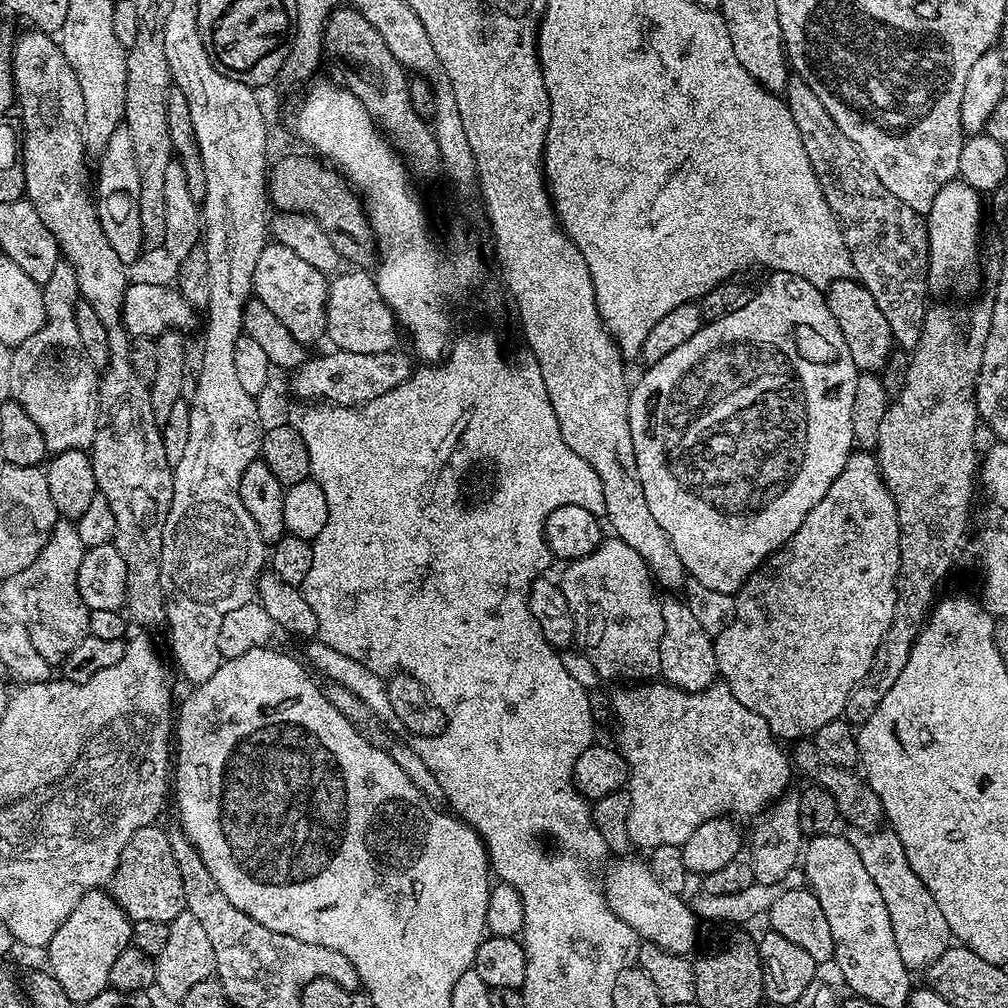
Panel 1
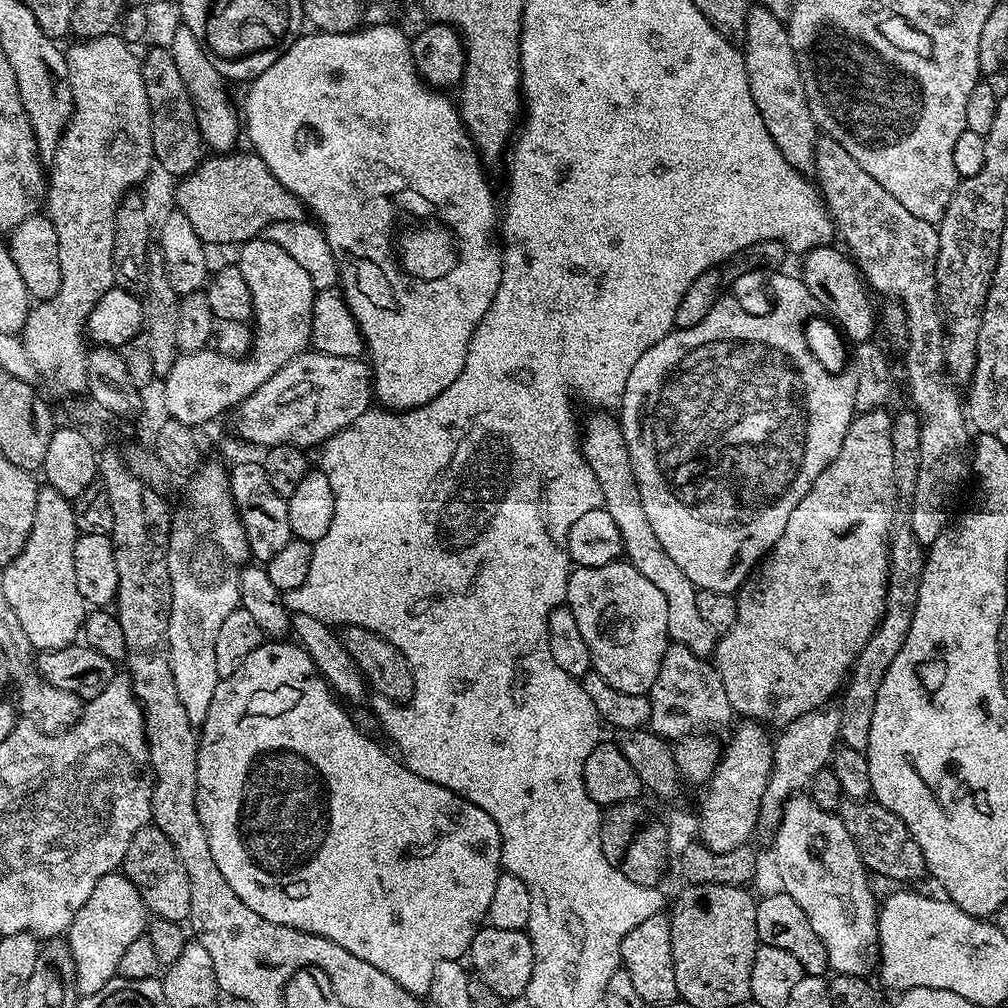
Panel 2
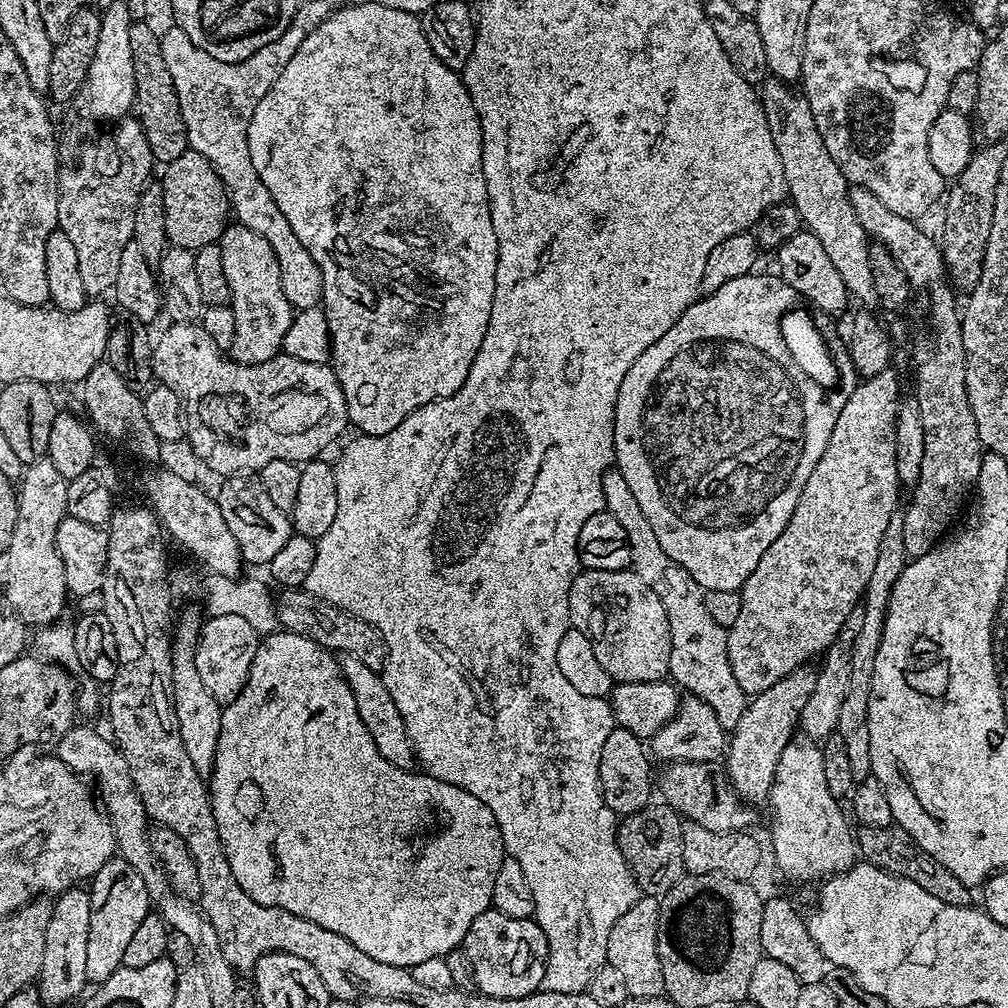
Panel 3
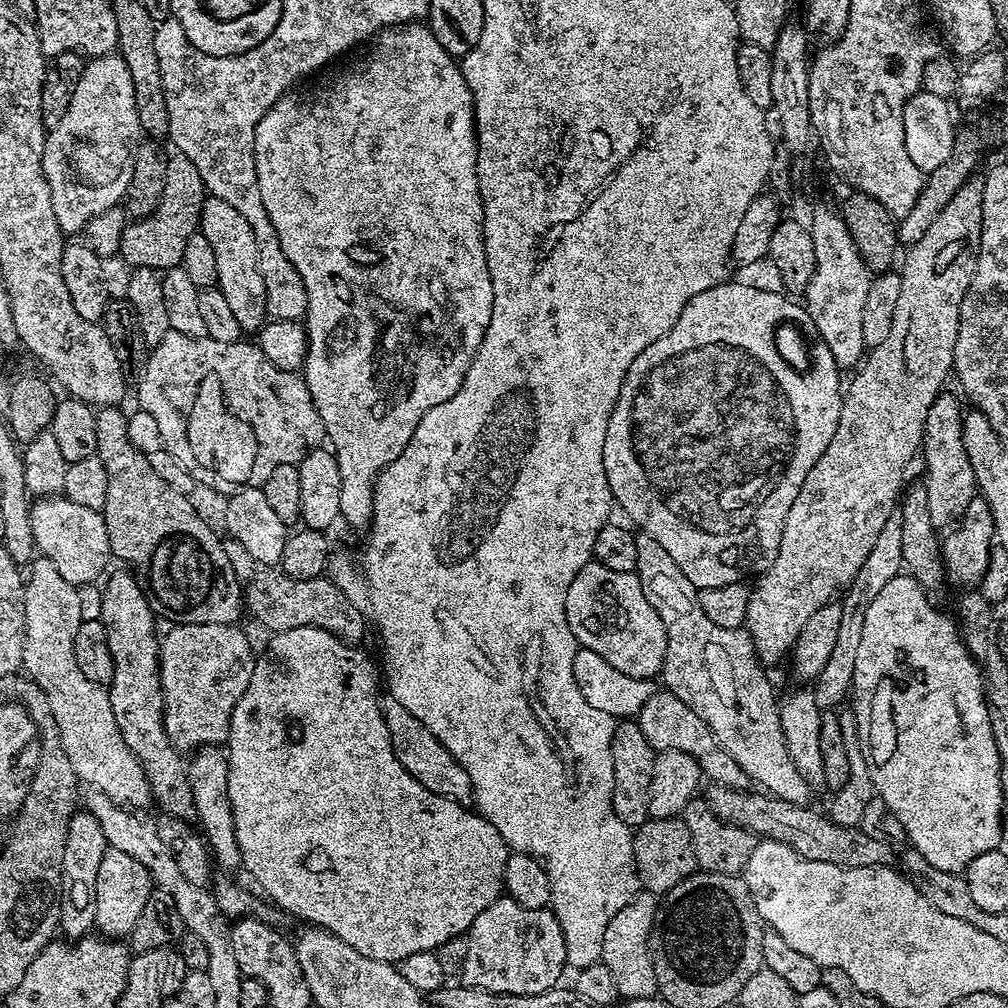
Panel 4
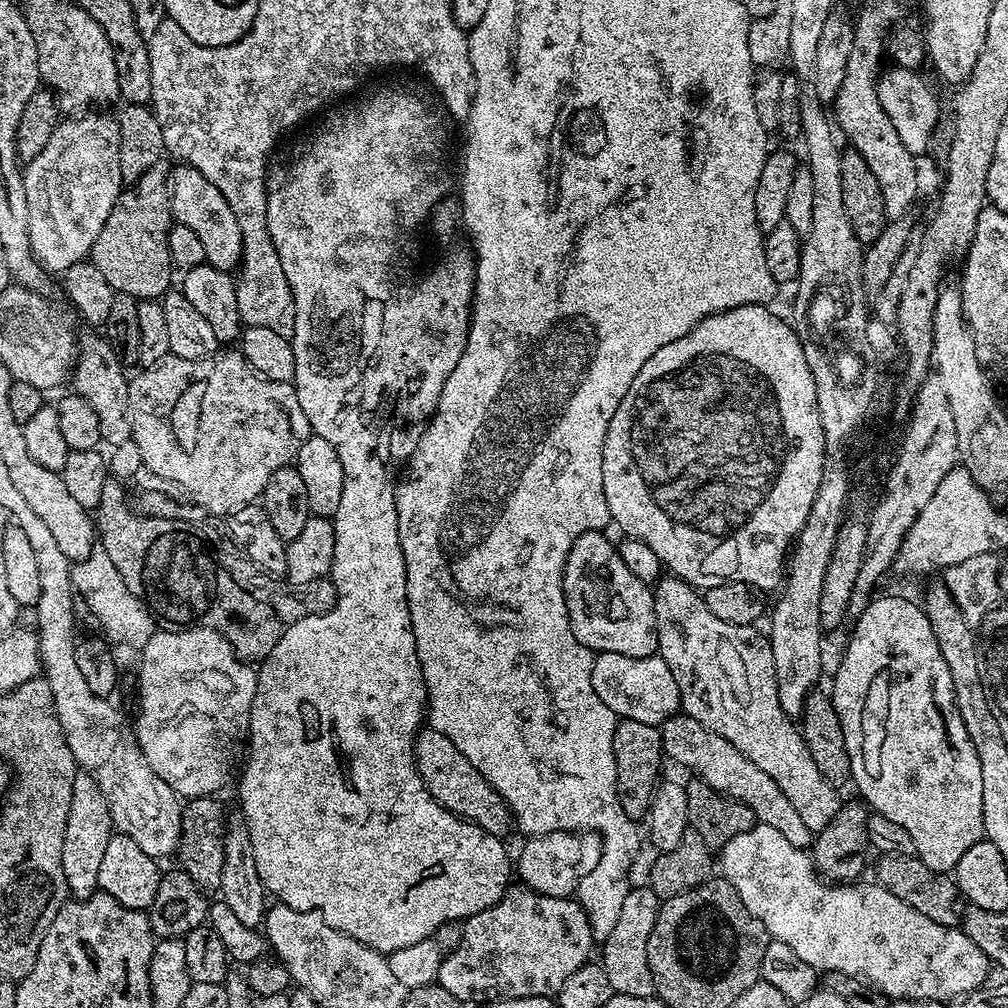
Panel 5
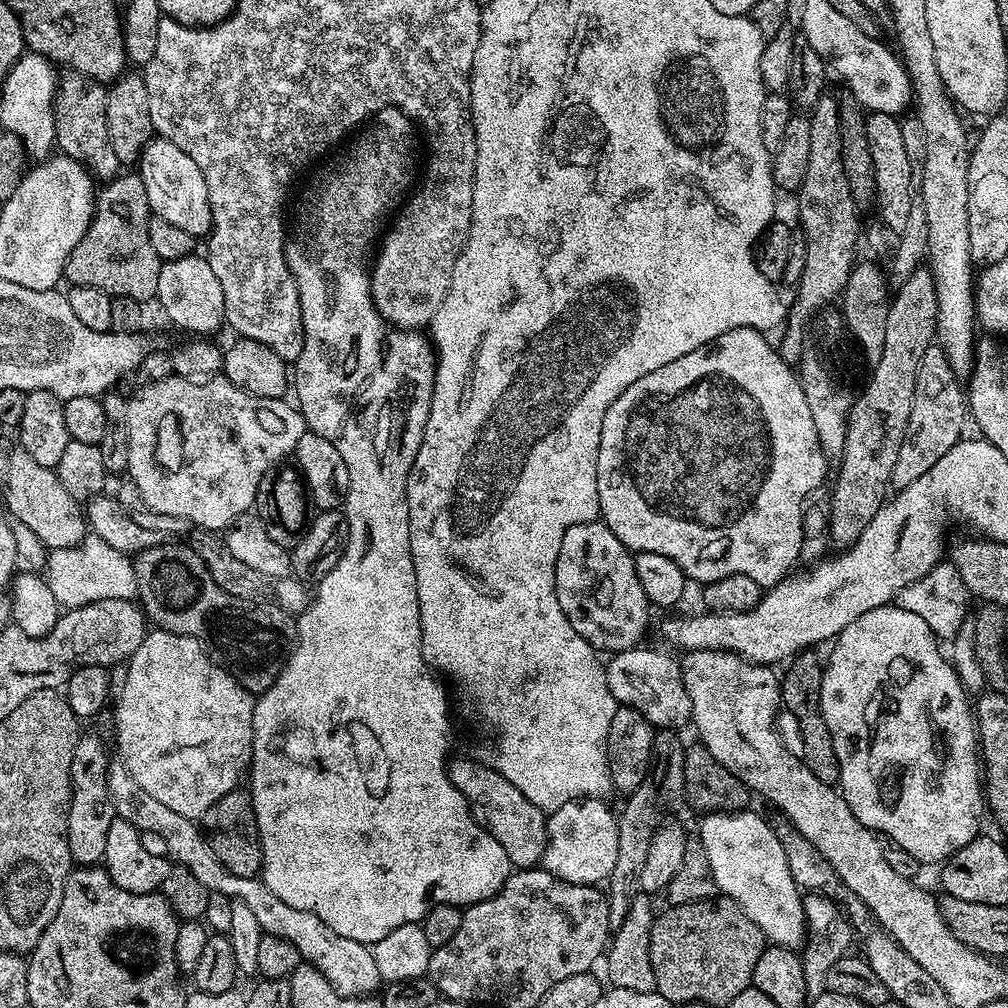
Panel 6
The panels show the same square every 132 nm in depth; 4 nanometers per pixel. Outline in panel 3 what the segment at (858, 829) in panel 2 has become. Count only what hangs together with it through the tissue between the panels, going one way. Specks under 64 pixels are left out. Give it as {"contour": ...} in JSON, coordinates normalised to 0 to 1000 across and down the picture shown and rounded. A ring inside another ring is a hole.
{"contour":[[[854,820],[848,826],[851,845],[860,856],[871,859],[875,863],[887,866],[888,869],[899,871],[903,875],[911,875],[919,887],[927,887],[927,891],[932,891],[935,895],[942,895],[942,899],[961,900],[965,896],[961,878],[955,877],[938,859],[935,859],[923,847],[919,847],[899,827],[899,823],[891,820],[883,821],[858,821]]]}

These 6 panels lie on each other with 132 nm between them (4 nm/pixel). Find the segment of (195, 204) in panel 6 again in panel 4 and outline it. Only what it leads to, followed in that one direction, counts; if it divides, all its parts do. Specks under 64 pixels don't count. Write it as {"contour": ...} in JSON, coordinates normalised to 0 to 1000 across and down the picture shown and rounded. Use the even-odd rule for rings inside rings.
{"contour":[[[207,193],[202,199],[196,229],[207,238],[212,247],[212,257],[216,263],[216,285],[220,292],[224,292],[224,301],[232,315],[236,315],[239,330],[257,330],[267,313],[264,304],[264,280],[260,280],[252,228],[248,228],[244,216],[240,216],[240,212],[236,212],[236,208],[228,204],[228,200],[220,200],[220,196]]]}

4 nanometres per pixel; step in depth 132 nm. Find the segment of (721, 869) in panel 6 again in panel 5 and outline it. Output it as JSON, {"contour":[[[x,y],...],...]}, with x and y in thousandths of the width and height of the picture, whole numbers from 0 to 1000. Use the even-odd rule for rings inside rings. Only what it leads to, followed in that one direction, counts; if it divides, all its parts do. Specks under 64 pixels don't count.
{"contour":[[[752,815],[740,827],[724,831],[713,846],[712,857],[718,860],[717,872],[732,883],[732,891],[736,891],[740,903],[760,919],[763,930],[780,935],[796,954],[804,954],[804,958],[814,965],[834,964],[860,972],[885,992],[951,993],[977,979],[982,953],[966,935],[962,935],[955,920],[939,921],[926,915],[868,875],[818,875],[810,864],[805,848],[797,841],[784,839],[768,819]]]}

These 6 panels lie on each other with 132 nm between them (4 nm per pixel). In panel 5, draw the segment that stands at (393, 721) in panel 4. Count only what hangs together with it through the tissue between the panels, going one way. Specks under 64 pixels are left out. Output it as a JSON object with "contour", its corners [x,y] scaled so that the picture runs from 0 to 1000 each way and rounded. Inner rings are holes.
{"contour":[[[427,720],[418,721],[417,727],[411,736],[411,748],[413,749],[413,763],[423,780],[423,784],[444,806],[473,817],[478,823],[486,827],[500,831],[503,830],[504,820],[509,820],[508,806],[502,800],[499,792],[492,787],[490,780],[466,760],[466,756],[458,749],[458,744],[442,732],[442,728],[435,728]]]}

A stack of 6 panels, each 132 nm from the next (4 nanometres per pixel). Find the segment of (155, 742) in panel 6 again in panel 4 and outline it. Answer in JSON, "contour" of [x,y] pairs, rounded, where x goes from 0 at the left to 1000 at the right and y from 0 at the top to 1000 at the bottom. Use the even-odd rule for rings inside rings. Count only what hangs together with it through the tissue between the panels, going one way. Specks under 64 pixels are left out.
{"contour":[[[176,619],[168,622],[168,624],[167,628],[162,628],[159,637],[159,676],[163,686],[163,719],[165,720],[167,731],[171,738],[183,748],[197,744],[203,740],[221,739],[226,733],[232,700],[236,700],[240,688],[244,688],[244,681],[248,681],[248,673],[252,669],[255,648],[253,646],[250,647],[250,639],[246,636],[245,629],[234,619]]]}

